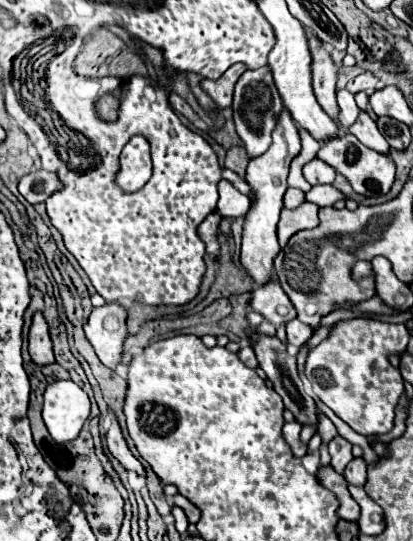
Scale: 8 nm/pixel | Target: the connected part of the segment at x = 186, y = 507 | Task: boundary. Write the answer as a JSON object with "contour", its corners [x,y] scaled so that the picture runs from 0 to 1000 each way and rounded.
{"contour":[[[424,915],[424,919],[419,919],[419,930],[433,933],[433,937],[448,945],[448,952],[458,956],[462,967],[477,967],[477,963],[482,963],[487,948],[482,948],[482,941],[477,941],[472,933],[462,933],[462,926],[453,926],[453,919],[433,919],[433,915]]]}

